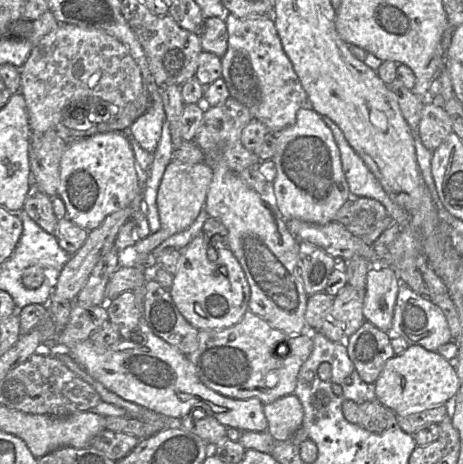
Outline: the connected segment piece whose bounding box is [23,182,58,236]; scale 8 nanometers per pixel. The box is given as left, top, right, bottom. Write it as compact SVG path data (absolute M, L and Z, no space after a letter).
M31 183L23 209L44 231L55 236L58 219L55 216L51 197L37 183Z

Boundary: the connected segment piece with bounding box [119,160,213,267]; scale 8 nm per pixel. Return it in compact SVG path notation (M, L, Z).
M172 160L166 167L157 193L157 208L160 219L160 229L150 233L146 238L138 240L133 246L119 252L120 266L142 266L143 259L168 237L188 228L204 209L209 185L213 178L213 171L208 164L188 164Z

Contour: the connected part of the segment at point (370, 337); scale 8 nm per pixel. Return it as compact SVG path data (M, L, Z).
M368 321L350 336L347 352L361 379L366 383L375 383L386 361L395 355L390 334Z

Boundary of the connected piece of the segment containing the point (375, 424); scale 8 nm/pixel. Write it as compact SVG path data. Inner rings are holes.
M346 400L342 412L347 421L373 433L382 433L391 424L397 424L397 415L378 400L363 403Z

